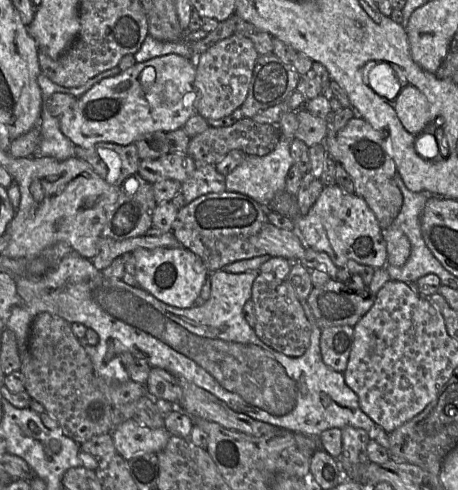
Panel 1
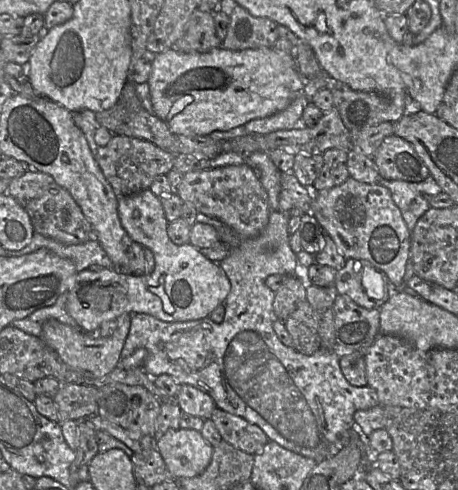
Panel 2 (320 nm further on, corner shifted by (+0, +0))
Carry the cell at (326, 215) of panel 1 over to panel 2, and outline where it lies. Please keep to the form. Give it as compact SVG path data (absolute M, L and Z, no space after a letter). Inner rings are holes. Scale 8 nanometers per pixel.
M350 177L329 190L312 189L310 212L334 240L345 259L365 260L380 270L394 286L404 284L403 276L411 249L411 231L389 189L379 183L367 184Z

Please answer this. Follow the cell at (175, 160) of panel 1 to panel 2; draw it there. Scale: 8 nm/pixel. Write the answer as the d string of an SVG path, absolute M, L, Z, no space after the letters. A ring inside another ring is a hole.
M247 163L188 172L174 191L183 202L193 203L198 212L220 220L243 237L258 237L268 224L268 194Z

